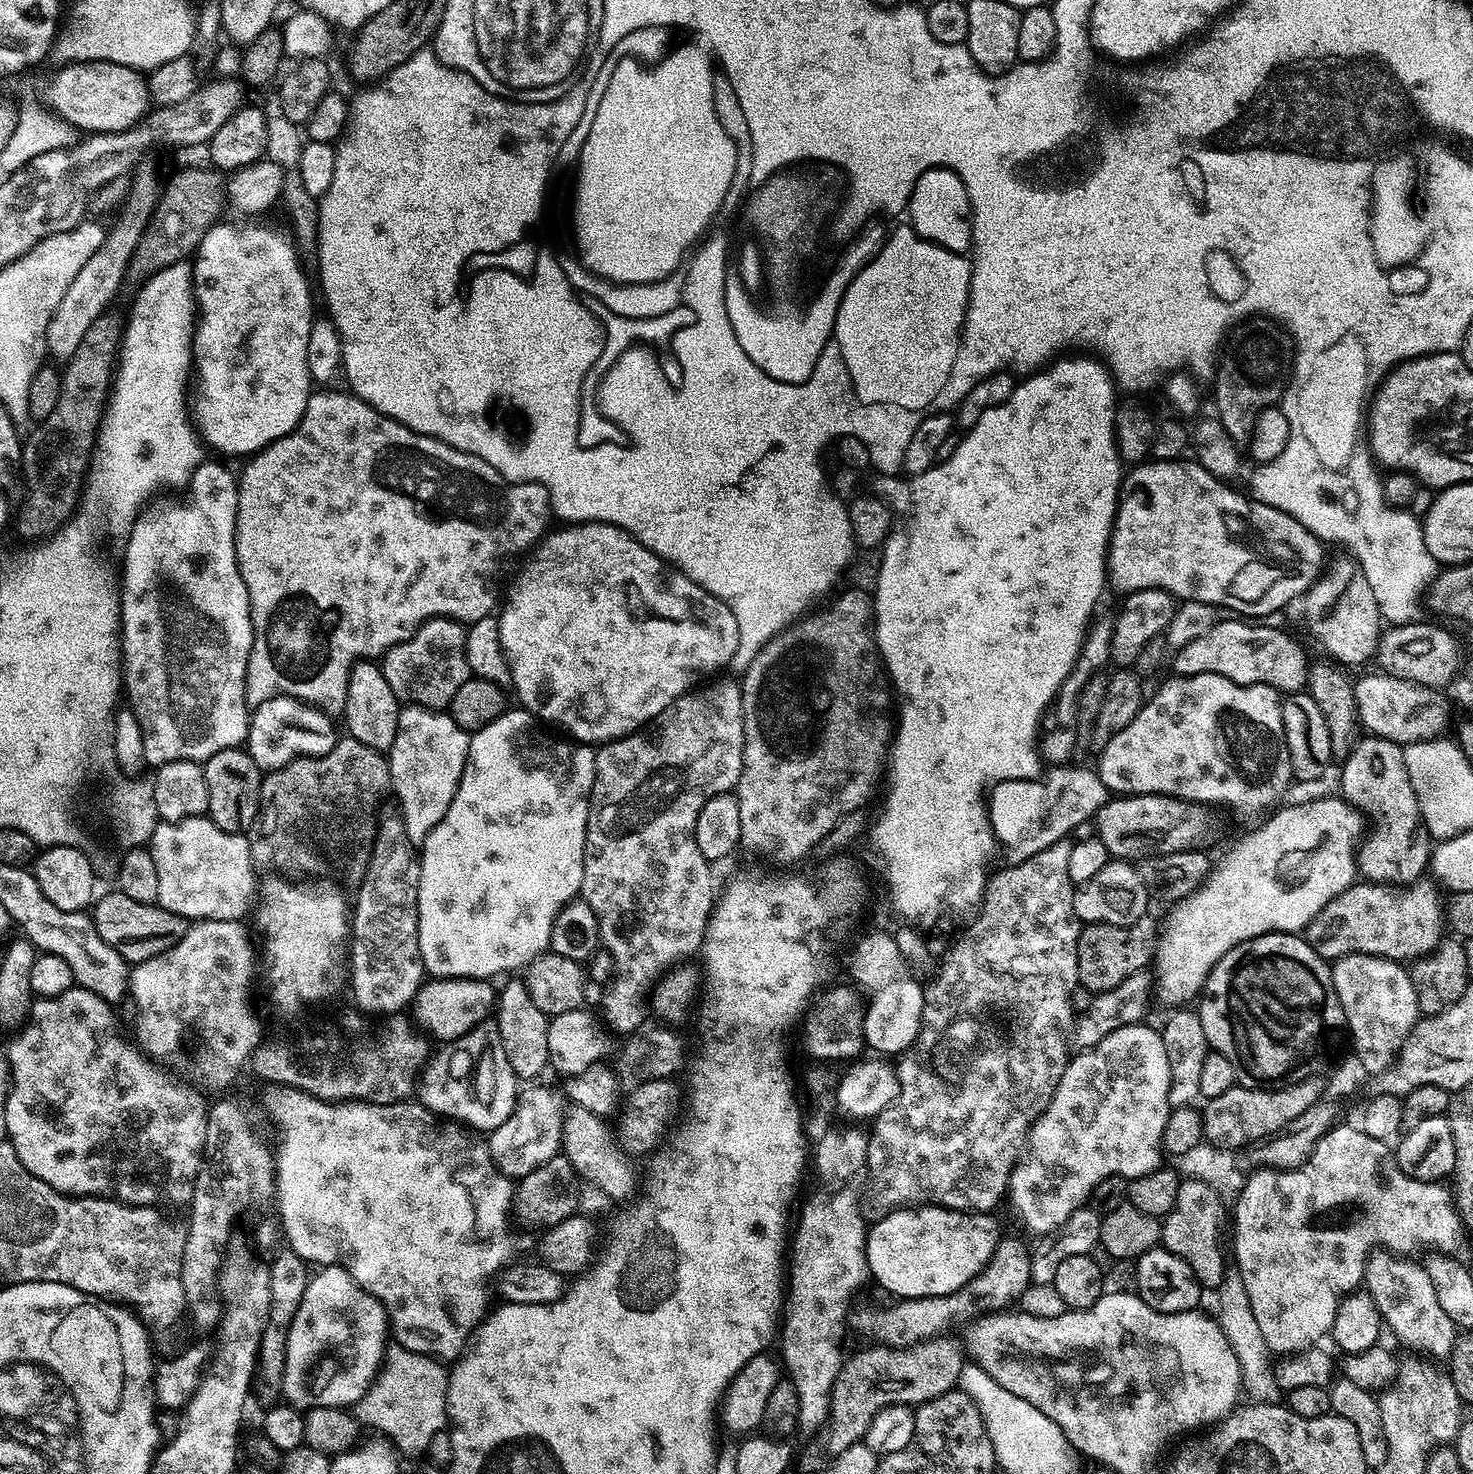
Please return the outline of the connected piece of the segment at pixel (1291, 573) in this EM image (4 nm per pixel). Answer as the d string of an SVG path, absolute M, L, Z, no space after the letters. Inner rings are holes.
M1181 458L1178 460L1157 460L1151 462L1137 463L1133 467L1132 473L1123 477L1120 485L1120 499L1116 505L1116 522L1112 526L1112 538L1108 543L1108 559L1106 561L1106 580L1109 585L1112 584L1120 591L1120 594L1146 590L1147 588L1160 588L1163 592L1172 593L1177 601L1197 600L1203 604L1210 604L1217 609L1229 608L1229 613L1239 614L1244 618L1268 618L1271 612L1276 612L1279 608L1287 609L1294 598L1298 598L1320 576L1322 569L1326 564L1324 558L1325 545L1318 537L1306 530L1292 516L1280 512L1277 508L1271 508L1259 502L1247 500L1244 496L1239 496L1232 488L1227 488L1228 484L1223 479L1208 473L1202 465L1195 459Z

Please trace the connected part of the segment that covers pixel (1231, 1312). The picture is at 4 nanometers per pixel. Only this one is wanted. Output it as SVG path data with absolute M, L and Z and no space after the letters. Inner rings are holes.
M1235 1268L1227 1269L1218 1288L1218 1314L1216 1321L1223 1336L1226 1338L1231 1349L1234 1350L1235 1357L1238 1358L1240 1375L1243 1387L1254 1393L1261 1401L1272 1402L1277 1399L1279 1387L1276 1385L1275 1369L1270 1356L1272 1350L1266 1346L1266 1340L1259 1329L1258 1322L1255 1321L1254 1312L1250 1305L1250 1296L1246 1293L1246 1286L1242 1276Z

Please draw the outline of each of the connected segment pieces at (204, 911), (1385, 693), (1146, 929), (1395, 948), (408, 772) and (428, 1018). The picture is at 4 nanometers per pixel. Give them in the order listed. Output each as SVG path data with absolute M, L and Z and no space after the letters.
M207 815L181 820L179 824L160 822L153 832L150 851L158 870L157 901L160 907L192 922L201 920L240 920L256 896L257 869L252 863L247 835L222 830Z
M1377 672L1356 680L1356 706L1361 725L1371 734L1382 737L1396 746L1437 739L1448 724L1450 704L1441 689L1414 680L1398 679L1385 672Z
M1146 914L1133 924L1109 924L1088 922L1080 929L1078 938L1078 980L1089 988L1089 993L1109 992L1121 984L1130 974L1143 972L1153 963L1158 939L1158 924Z
M1353 882L1349 888L1342 894L1338 894L1330 902L1326 902L1326 906L1322 906L1322 910L1317 913L1315 917L1308 923L1306 929L1306 939L1308 945L1312 947L1318 955L1329 962L1335 962L1340 959L1341 956L1348 956L1351 952L1365 952L1368 956L1385 956L1388 960L1395 960L1397 962L1412 962L1421 956L1427 955L1440 943L1442 939L1442 933L1440 931L1446 928L1445 921L1445 909L1442 907L1442 896L1436 893L1437 885L1424 884L1425 882L1417 882L1414 884L1409 884L1404 887L1389 886L1387 884L1373 884L1371 882Z
M401 707L398 714L398 730L392 747L386 753L388 769L392 775L391 791L396 792L400 803L399 815L406 826L408 841L413 846L423 845L424 840L442 822L450 802L460 785L464 767L468 761L470 733L462 730L458 722L440 710Z
M429 979L421 983L420 989L416 991L416 998L410 1005L410 1013L412 1012L413 1016L411 1019L414 1024L414 1019L416 1019L415 1027L425 1028L425 1030L420 1030L427 1033L433 1041L434 1039L440 1040L439 1042L456 1040L474 1028L476 1024L489 1019L498 997L497 989L492 989L490 985L488 980Z

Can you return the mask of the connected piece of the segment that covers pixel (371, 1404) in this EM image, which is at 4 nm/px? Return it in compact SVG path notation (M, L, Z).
M401 1344L387 1345L374 1379L368 1385L368 1392L354 1405L354 1415L361 1425L377 1428L381 1437L387 1438L401 1457L421 1456L428 1451L430 1438L445 1431L448 1419L448 1373L449 1369L437 1357L426 1356L422 1352L411 1352Z

